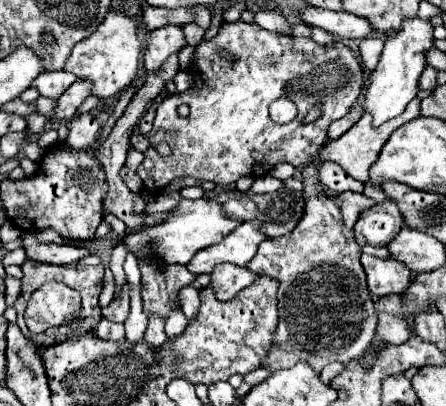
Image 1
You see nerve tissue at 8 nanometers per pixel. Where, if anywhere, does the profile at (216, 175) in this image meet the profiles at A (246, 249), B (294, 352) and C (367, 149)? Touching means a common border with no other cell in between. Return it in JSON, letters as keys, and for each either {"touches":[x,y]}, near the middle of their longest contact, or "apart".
{"A":"apart","B":{"touches":[307,164]},"C":{"touches":[321,148]}}

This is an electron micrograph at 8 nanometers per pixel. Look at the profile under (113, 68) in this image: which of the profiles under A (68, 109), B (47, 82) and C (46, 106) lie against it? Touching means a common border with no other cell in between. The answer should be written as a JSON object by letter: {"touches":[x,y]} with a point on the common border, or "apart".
{"A":{"touches":[88,82]},"B":{"touches":[71,73]},"C":"apart"}

